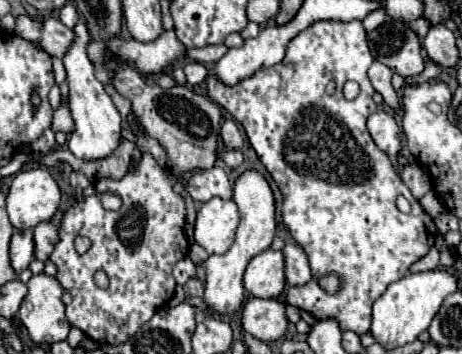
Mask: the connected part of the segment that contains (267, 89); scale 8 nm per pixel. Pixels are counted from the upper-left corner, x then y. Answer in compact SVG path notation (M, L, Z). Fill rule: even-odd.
M321 20L301 30L287 44L287 54L279 64L261 68L255 76L243 80L233 88L221 84L215 76L207 78L205 82L207 94L227 112L231 112L233 118L245 128L253 150L283 194L283 224L309 256L309 266L313 272L311 282L301 288L287 286L285 300L291 306L313 314L317 320L333 318L339 322L339 328L343 332L351 330L359 336L369 332L371 306L377 296L381 296L381 292L385 292L389 284L409 274L409 266L429 252L429 248L435 244L437 234L431 216L421 208L417 200L413 200L413 194L401 182L399 174L395 174L395 168L387 154L375 146L367 132L367 118L379 110L373 102L375 90L367 76L371 62L373 56L367 46L367 34L359 20L353 20L349 24L333 24L333 20ZM331 78L335 78L337 82L333 96L325 92ZM347 80L355 80L361 86L359 98L351 102L341 94L341 88ZM399 194L411 202L409 214L397 210L395 200ZM327 274L335 274L341 280L341 288L335 294L325 292L317 284L317 278Z

